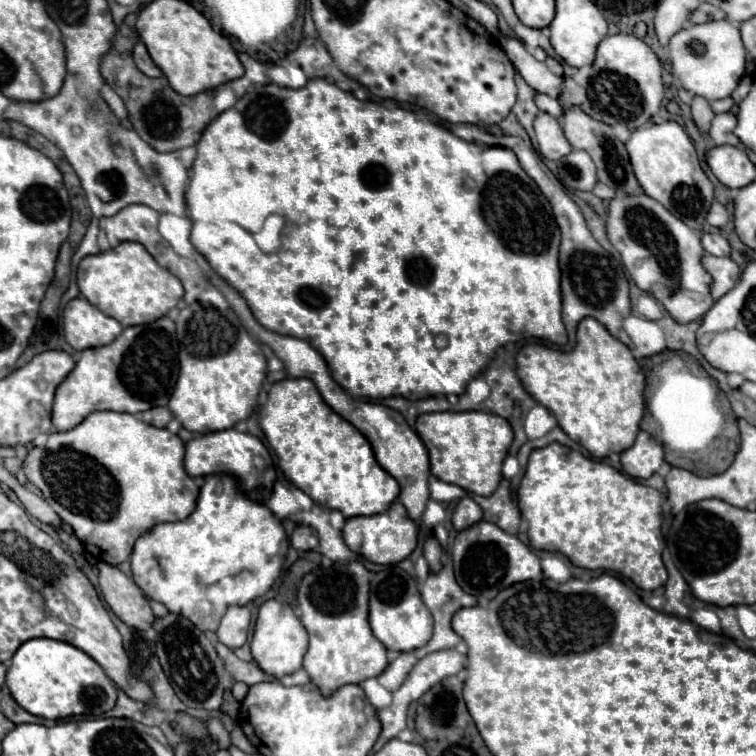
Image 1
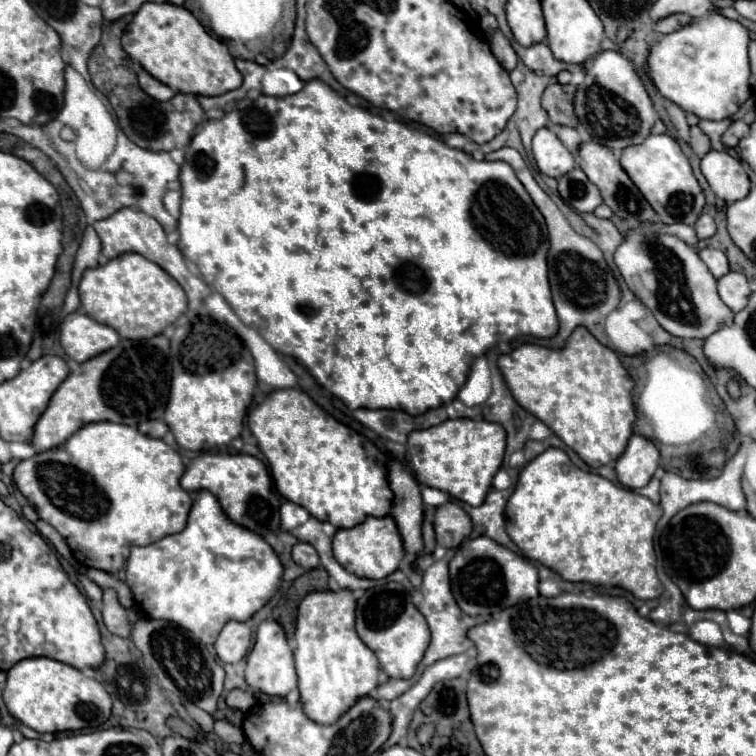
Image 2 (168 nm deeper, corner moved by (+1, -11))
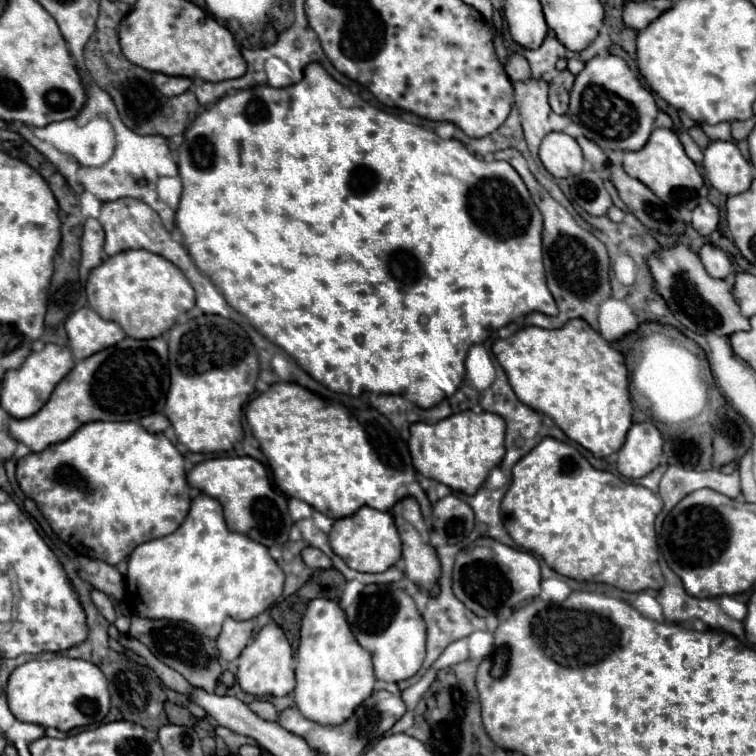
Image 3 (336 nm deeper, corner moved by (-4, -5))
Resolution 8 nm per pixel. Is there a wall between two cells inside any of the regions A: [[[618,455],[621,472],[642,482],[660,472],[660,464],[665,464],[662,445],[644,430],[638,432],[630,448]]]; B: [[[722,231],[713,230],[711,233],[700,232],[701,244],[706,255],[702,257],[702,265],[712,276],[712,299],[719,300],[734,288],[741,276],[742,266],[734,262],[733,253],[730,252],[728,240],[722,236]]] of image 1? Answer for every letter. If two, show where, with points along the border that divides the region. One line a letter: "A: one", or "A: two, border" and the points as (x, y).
A: one
B: two, border (706, 254), (719, 256), (732, 256)

